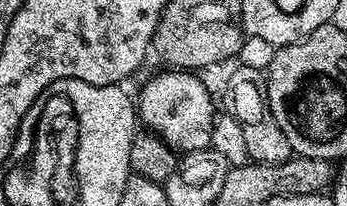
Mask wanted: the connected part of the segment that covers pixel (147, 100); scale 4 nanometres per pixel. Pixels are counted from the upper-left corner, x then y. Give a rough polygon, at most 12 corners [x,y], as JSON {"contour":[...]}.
{"contour":[[163,69],[137,119],[176,153],[213,143],[217,109],[198,74]]}

